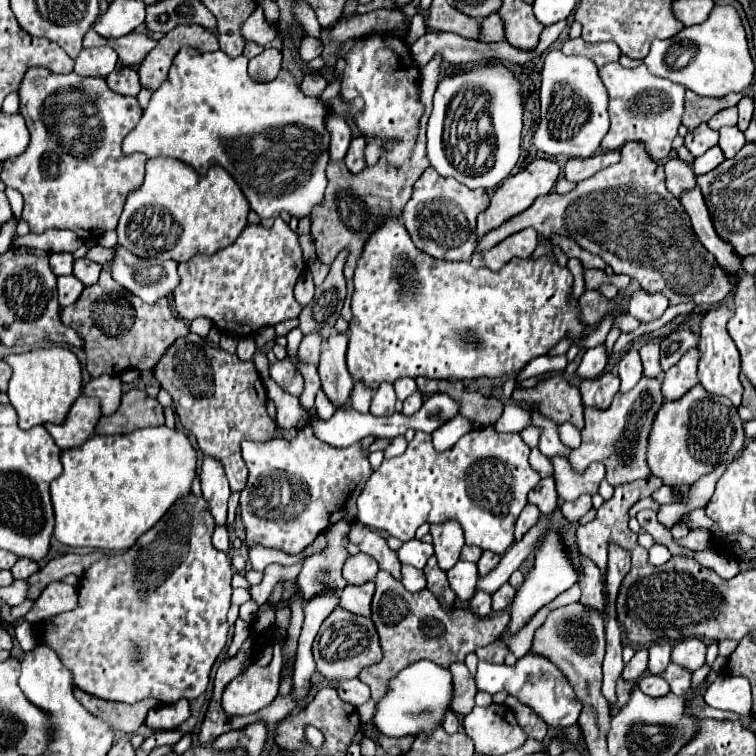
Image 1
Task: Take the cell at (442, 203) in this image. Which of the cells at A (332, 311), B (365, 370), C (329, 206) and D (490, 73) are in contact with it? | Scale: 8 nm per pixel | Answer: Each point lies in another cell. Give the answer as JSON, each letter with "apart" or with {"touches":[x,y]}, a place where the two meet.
{"A":"apart","B":{"touches":[426,252]},"C":{"touches":[412,190]},"D":{"touches":[456,179]}}

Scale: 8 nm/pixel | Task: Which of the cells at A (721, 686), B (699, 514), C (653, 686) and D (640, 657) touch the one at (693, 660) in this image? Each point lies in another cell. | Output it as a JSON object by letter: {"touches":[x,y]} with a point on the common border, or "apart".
{"A":"apart","B":"apart","C":"apart","D":"apart"}

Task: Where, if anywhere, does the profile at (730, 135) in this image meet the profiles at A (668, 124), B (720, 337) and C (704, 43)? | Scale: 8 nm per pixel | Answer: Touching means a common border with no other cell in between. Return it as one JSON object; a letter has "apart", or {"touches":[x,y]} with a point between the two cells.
{"A":"apart","B":"apart","C":"apart"}

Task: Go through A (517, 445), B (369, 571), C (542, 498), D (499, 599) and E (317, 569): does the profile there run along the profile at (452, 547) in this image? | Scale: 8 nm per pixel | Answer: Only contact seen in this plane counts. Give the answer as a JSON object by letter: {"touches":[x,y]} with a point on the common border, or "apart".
{"A":{"touches":[459,525]},"B":"apart","C":"apart","D":"apart","E":"apart"}

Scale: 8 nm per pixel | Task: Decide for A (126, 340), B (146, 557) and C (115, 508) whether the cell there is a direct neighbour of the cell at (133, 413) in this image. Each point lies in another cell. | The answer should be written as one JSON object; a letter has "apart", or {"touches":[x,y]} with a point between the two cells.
{"A":"apart","B":"apart","C":{"touches":[129,432]}}

